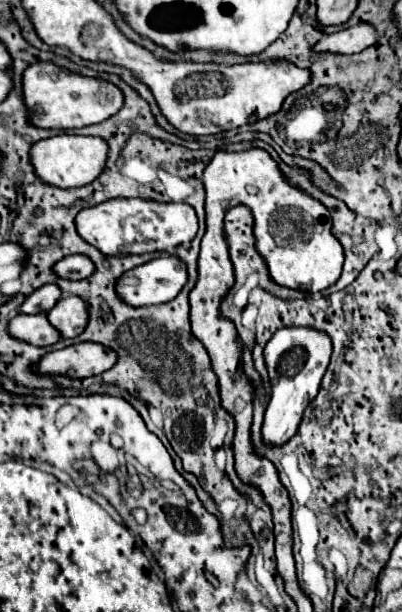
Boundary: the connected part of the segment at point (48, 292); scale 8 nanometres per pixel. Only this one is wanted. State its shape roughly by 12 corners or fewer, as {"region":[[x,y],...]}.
{"region":[[43,285],[19,307],[19,313],[47,313],[59,301],[57,285]]}

